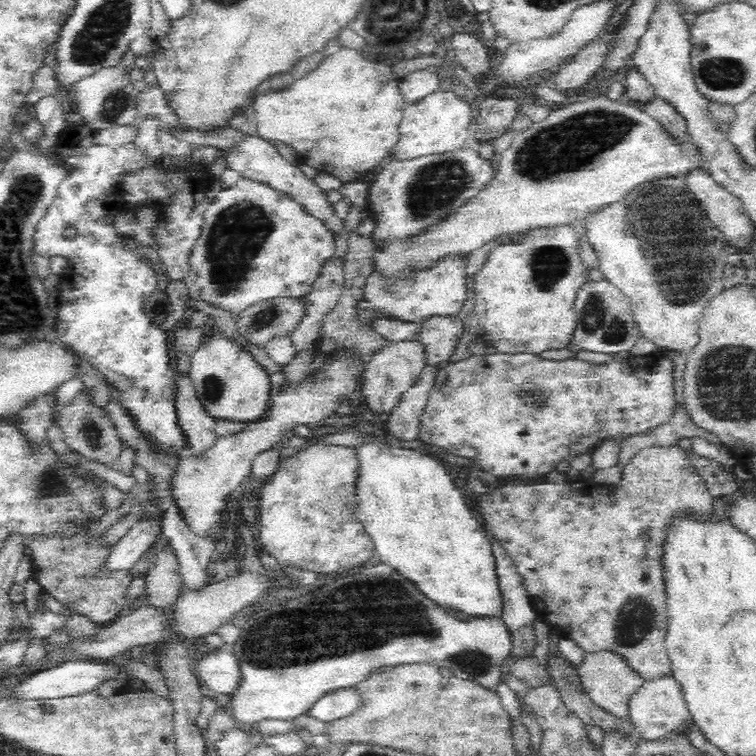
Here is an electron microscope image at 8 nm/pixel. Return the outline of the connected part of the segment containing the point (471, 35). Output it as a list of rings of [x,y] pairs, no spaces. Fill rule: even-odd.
[[[455,31],[447,47],[455,62],[462,64],[473,76],[480,76],[490,66],[488,45],[478,32]]]

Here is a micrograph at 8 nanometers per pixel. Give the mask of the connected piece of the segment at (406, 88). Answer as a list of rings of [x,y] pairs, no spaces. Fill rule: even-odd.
[[[414,71],[399,78],[398,93],[404,99],[406,105],[417,103],[426,95],[432,94],[439,89],[439,79],[437,73],[429,71]]]

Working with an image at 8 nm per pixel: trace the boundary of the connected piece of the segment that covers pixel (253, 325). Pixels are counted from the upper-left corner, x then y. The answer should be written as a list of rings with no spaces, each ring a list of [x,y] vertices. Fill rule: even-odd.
[[[273,298],[254,303],[234,314],[236,330],[248,344],[264,348],[274,336],[286,336],[302,318],[302,301],[296,298]]]

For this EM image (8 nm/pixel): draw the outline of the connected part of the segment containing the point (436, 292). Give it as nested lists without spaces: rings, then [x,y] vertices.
[[[448,252],[420,270],[404,270],[400,274],[388,274],[384,268],[374,265],[366,277],[360,298],[354,302],[354,325],[375,328],[375,322],[382,317],[415,323],[430,317],[456,317],[468,300],[468,259],[469,254]]]

